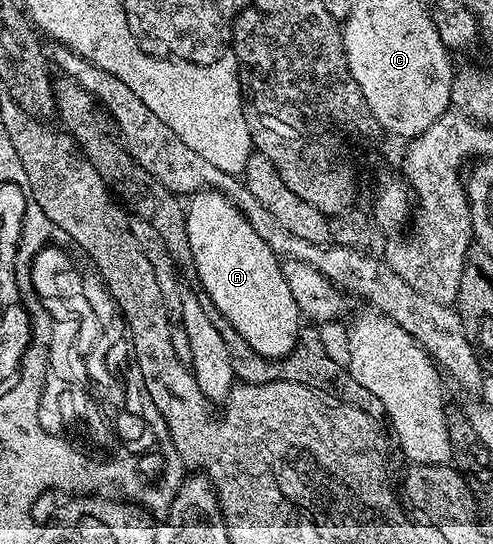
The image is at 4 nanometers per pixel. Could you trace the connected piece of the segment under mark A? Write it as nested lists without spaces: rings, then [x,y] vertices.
[[[199,191],[185,207],[185,232],[197,270],[195,279],[201,282],[200,290],[211,297],[215,309],[227,317],[243,341],[247,341],[255,353],[268,359],[283,359],[292,354],[303,327],[303,316],[295,305],[295,297],[291,297],[291,289],[287,289],[279,256],[271,250],[267,241],[263,241],[263,237],[259,237],[259,233],[255,233],[255,229],[251,229],[241,210],[217,191]]]

